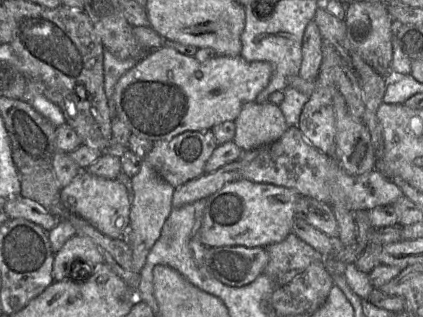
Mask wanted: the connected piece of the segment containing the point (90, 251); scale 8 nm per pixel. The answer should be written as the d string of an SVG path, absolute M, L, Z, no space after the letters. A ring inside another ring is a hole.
M76 233L54 254L52 276L54 281L71 278L76 282L85 282L92 275L92 268L104 262L104 256L96 244L89 237ZM75 263L83 265L78 268L85 269L85 277L73 277L75 269L72 266Z

